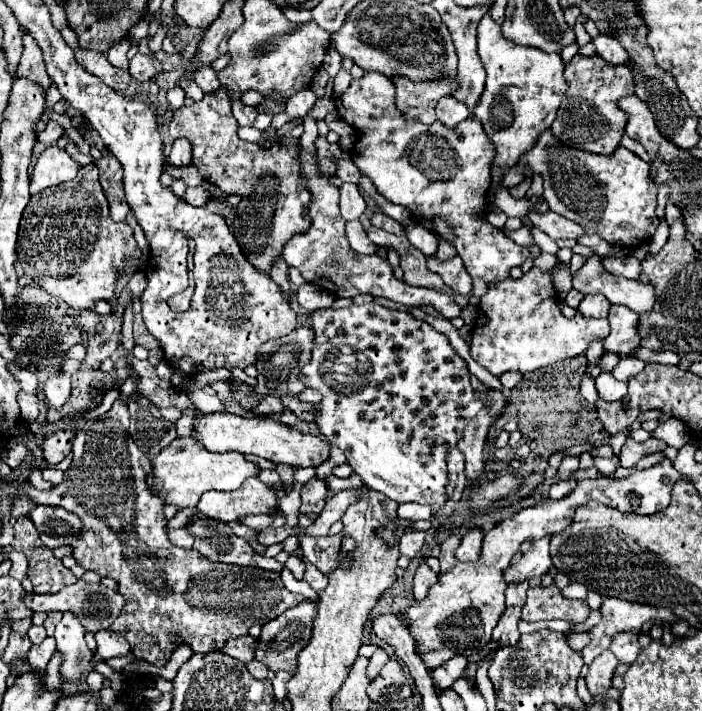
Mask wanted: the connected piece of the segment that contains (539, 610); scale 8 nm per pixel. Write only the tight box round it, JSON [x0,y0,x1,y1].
[522,585,590,623]

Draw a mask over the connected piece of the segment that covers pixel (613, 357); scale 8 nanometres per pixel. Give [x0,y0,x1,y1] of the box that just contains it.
[599,353,621,373]

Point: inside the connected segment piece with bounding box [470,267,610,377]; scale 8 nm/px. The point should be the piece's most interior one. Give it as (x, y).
(520, 328)

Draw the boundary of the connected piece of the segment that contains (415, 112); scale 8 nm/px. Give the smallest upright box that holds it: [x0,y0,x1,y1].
[392,79,456,123]

